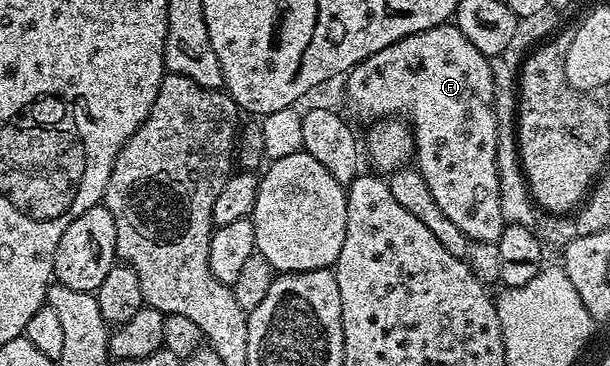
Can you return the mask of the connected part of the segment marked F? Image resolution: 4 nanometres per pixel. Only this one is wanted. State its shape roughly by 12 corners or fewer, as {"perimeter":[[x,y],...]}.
{"perimeter":[[454,24],[349,70],[368,120],[414,166],[468,238],[506,225],[496,76]]}

